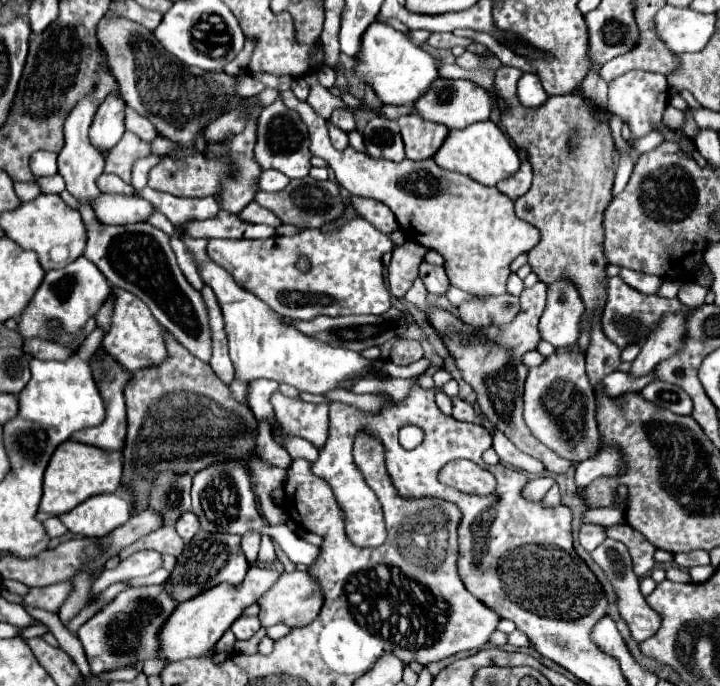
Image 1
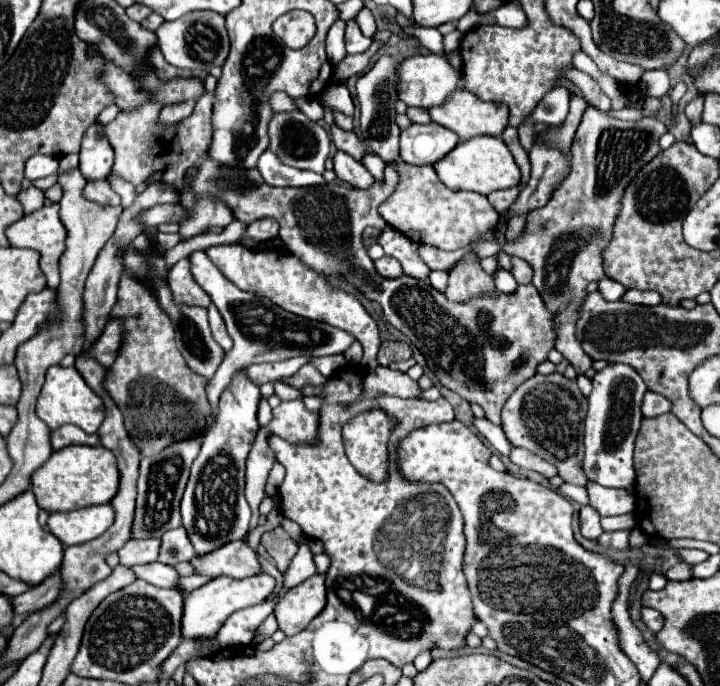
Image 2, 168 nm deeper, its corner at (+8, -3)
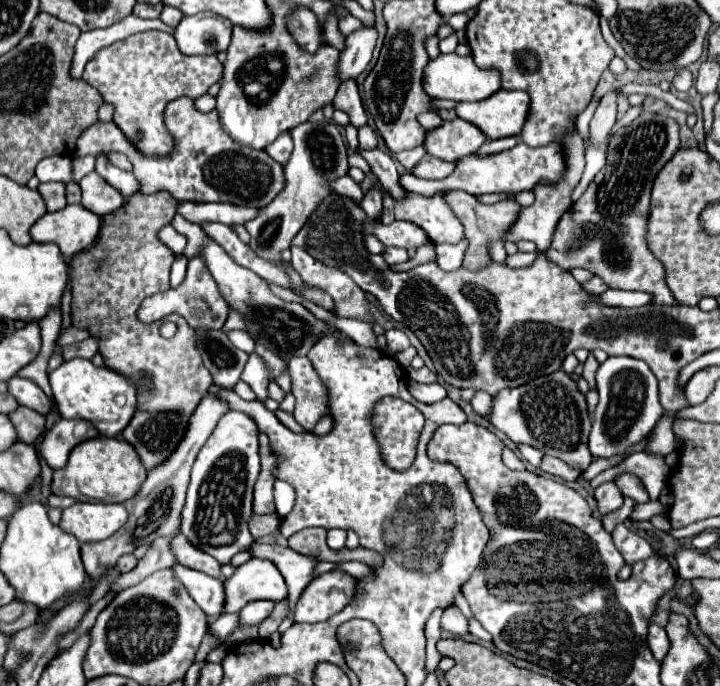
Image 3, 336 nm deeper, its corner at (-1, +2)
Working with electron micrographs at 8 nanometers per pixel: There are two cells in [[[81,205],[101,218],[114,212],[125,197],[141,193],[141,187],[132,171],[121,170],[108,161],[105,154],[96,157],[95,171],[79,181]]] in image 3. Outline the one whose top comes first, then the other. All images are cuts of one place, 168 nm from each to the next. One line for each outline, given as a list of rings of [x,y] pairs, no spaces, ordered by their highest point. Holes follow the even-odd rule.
[[[105,154],[96,157],[95,172],[98,172],[110,186],[116,188],[116,191],[121,192],[125,197],[141,193],[140,183],[132,171],[117,168],[115,164],[108,161]]]
[[[98,172],[86,174],[79,181],[79,185],[82,194],[81,205],[101,218],[120,208],[125,201],[125,196],[110,186]]]

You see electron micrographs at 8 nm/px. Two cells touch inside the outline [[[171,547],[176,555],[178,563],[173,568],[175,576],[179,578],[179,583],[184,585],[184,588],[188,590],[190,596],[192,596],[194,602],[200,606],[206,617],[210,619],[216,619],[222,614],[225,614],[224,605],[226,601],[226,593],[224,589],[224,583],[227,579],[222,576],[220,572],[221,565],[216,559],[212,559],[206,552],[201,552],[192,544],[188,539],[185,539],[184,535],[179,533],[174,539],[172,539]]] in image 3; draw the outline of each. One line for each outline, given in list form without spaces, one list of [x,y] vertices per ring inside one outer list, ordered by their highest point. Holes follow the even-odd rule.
[[[181,532],[172,539],[171,547],[178,563],[185,568],[191,568],[191,570],[197,570],[197,572],[217,578],[222,583],[227,580],[220,572],[221,565],[218,561],[212,559],[212,556],[209,556],[208,553],[192,547],[192,544],[189,543],[188,539],[185,539]]]
[[[179,563],[171,567],[175,576],[179,578],[179,583],[188,590],[194,602],[206,614],[206,617],[216,619],[225,614],[226,593],[224,583],[221,580],[197,572],[197,570],[185,568]]]

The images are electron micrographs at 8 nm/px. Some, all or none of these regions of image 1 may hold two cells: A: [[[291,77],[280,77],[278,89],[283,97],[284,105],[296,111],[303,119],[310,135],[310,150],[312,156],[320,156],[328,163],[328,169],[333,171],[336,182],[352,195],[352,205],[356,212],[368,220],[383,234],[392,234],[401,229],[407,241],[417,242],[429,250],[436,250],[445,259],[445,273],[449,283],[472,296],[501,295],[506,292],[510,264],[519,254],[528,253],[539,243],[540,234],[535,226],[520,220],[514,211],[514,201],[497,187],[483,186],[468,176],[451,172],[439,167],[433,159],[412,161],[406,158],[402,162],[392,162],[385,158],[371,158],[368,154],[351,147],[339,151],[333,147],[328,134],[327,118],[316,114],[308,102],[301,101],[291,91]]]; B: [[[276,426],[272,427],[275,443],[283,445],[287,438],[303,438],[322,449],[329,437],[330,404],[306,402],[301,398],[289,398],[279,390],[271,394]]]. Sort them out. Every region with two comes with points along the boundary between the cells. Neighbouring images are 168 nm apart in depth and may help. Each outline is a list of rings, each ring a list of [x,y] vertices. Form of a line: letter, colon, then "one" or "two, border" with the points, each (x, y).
A: two, border (352, 197), (354, 195), (370, 197), (382, 202), (394, 216), (399, 228)
B: one

